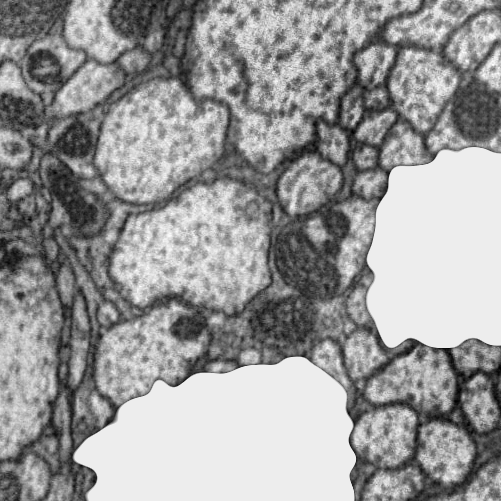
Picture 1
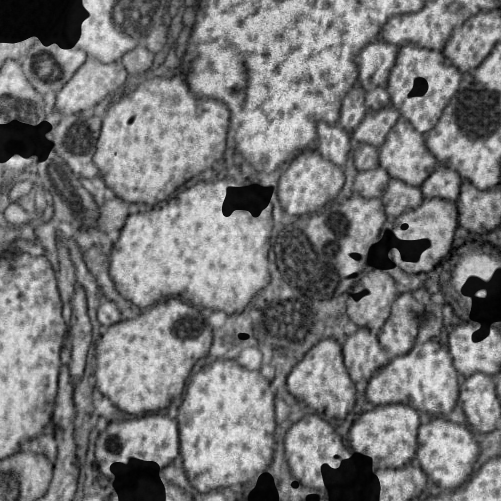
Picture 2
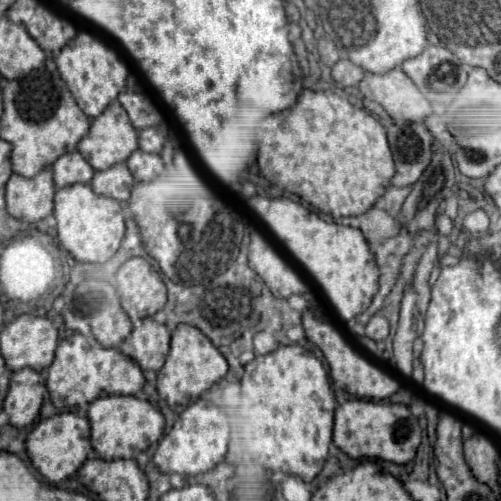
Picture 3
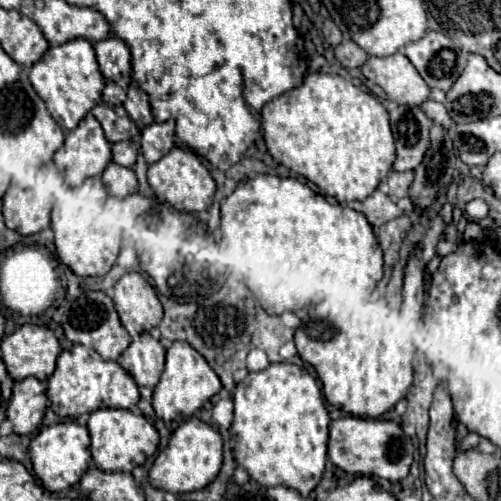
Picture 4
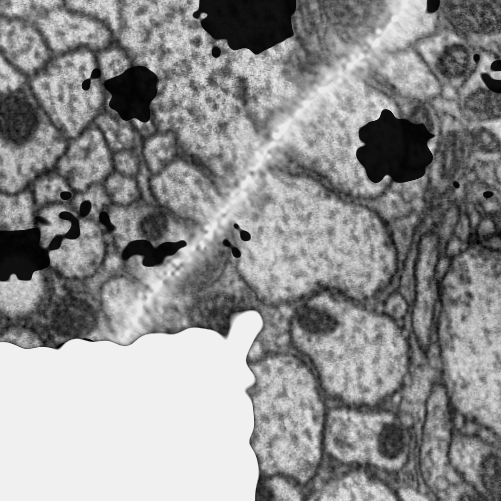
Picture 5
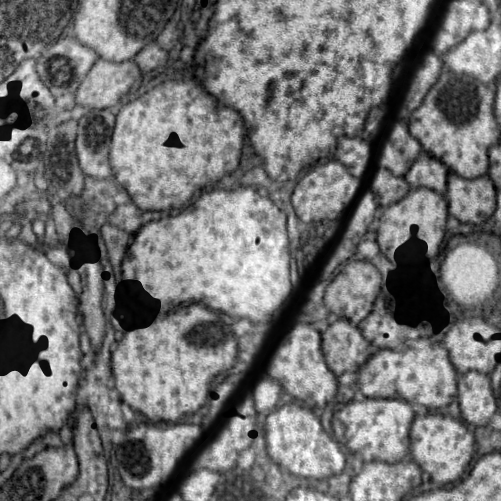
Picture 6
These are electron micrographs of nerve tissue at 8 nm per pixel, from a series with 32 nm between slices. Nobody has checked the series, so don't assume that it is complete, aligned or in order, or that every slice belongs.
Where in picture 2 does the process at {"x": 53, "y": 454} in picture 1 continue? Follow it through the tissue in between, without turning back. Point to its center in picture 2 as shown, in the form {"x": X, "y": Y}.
{"x": 45, "y": 444}

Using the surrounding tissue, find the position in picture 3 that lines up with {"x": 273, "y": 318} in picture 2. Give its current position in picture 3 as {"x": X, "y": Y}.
{"x": 242, "y": 303}

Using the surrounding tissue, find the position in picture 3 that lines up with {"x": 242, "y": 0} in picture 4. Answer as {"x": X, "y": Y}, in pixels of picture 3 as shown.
{"x": 237, "y": 17}

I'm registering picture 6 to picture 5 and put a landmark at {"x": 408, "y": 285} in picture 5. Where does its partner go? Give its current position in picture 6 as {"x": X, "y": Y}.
{"x": 108, "y": 297}

